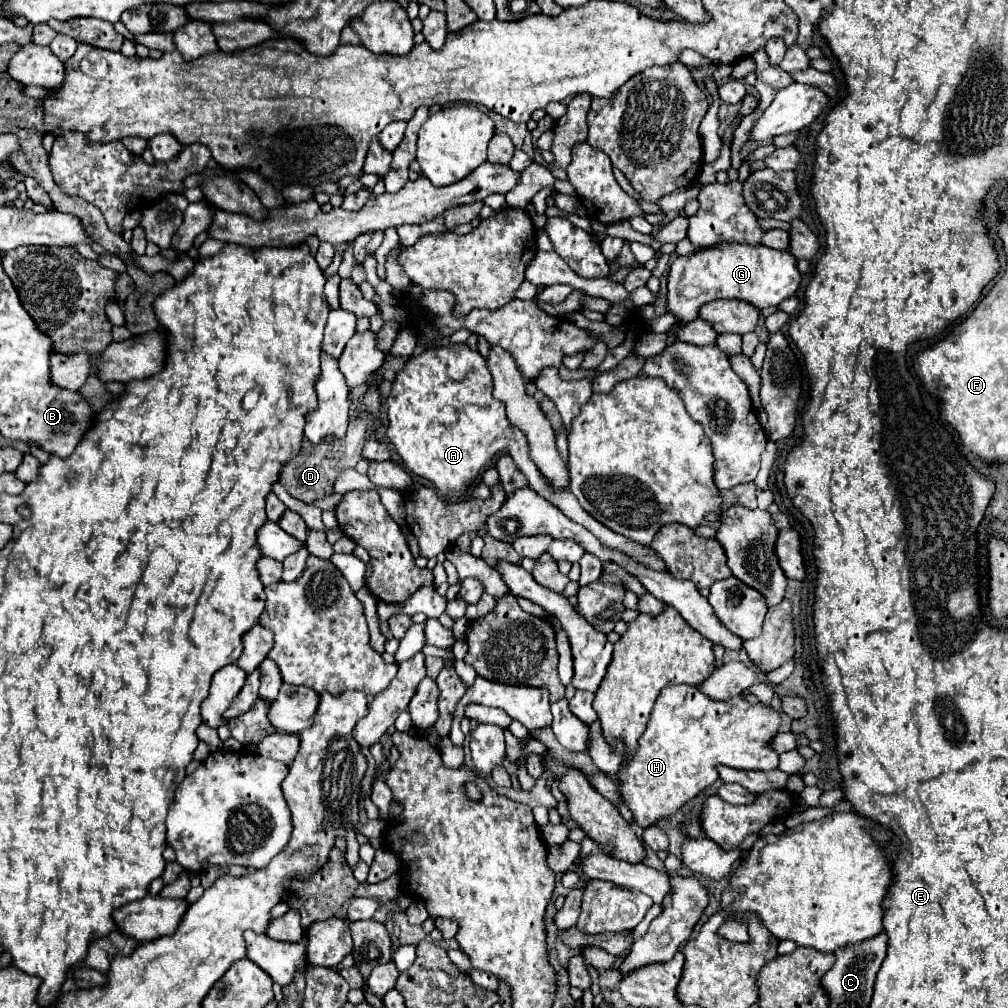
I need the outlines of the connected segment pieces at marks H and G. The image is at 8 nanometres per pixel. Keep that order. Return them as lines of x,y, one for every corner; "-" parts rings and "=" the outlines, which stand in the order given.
672,686
664,688
658,696
648,728
638,740
636,754
622,760
622,766
616,774
618,792
622,804
630,808
632,820
648,828
662,818
678,812
688,800
692,800
700,790
710,786
716,778
716,766
724,764
738,770
774,770
778,768
778,754
768,746
772,736
776,736
780,726
780,712
772,710
766,704
748,704
742,696
726,700
724,704
712,704
704,694
698,692
696,686
=
724,242
716,244
714,248
696,250
690,256
678,256
670,264
668,312
672,312
680,324
688,324
696,318
696,312
702,304
718,298
742,300
754,304
756,308
778,306
782,300
796,294
800,280
796,258
792,254
768,246

